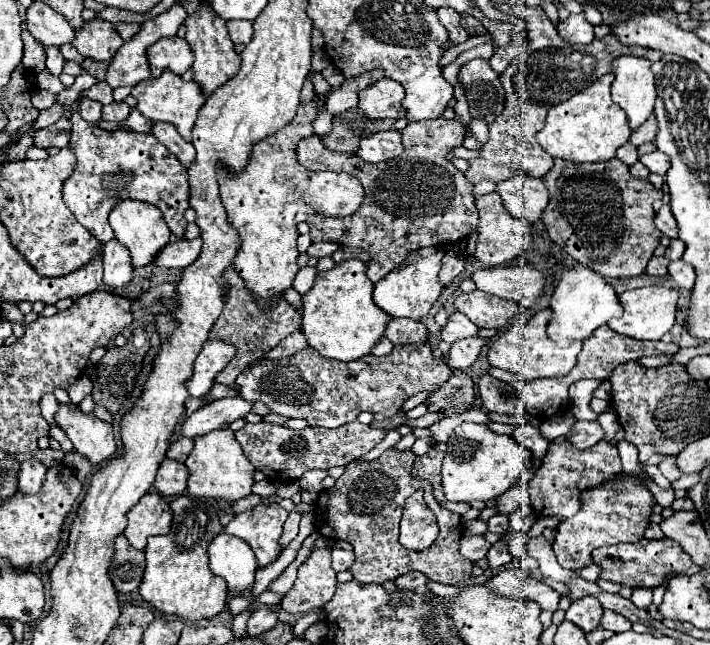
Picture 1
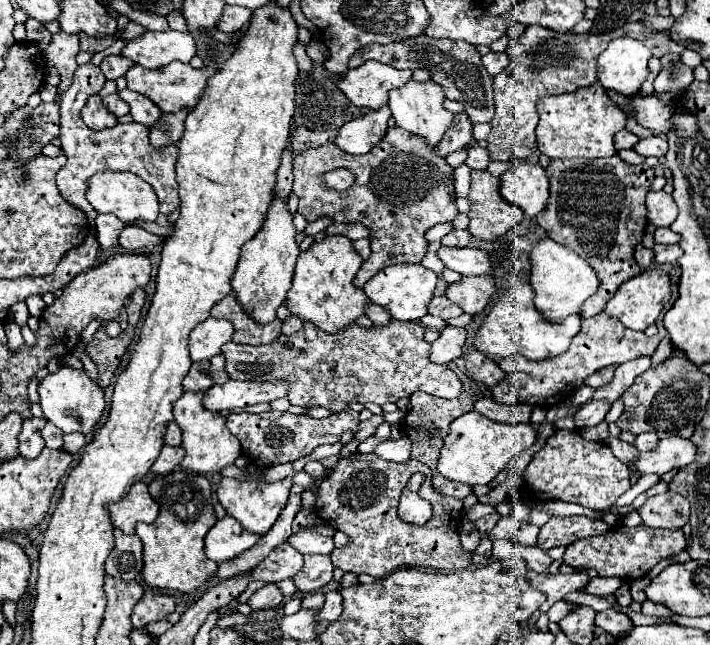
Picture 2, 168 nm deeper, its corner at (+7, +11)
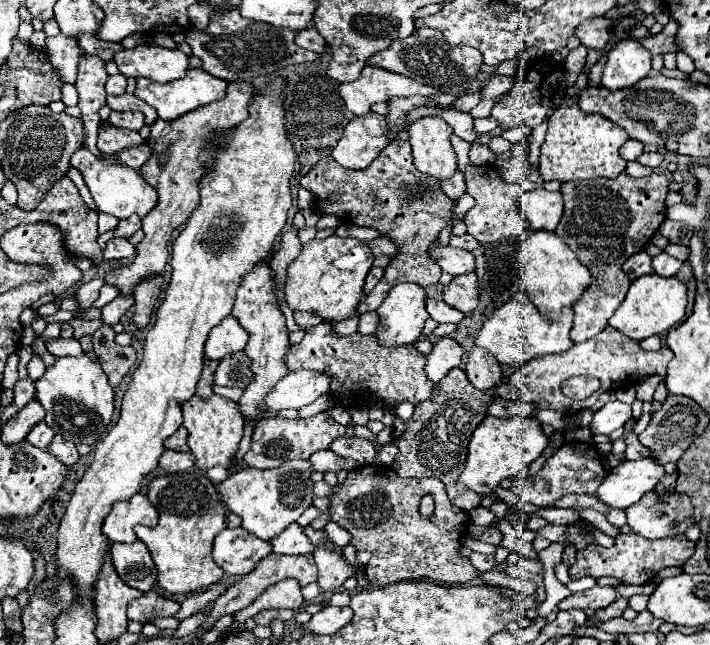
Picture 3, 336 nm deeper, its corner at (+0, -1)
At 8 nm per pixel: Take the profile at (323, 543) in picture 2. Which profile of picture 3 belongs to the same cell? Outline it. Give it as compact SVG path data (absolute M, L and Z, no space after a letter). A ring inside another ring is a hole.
M289 524L277 538L271 540L273 552L279 554L295 554L295 556L305 556L315 552L315 544L307 538L305 530L299 524Z

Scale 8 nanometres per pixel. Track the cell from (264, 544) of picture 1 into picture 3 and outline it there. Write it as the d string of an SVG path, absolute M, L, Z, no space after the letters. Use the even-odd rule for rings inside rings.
M291 460L279 468L257 470L247 468L237 474L229 474L225 482L219 484L219 494L223 504L243 518L243 528L261 540L273 540L279 536L287 524L297 522L297 518L311 506L314 497L328 497L332 487L324 480L311 482L311 462L309 460Z

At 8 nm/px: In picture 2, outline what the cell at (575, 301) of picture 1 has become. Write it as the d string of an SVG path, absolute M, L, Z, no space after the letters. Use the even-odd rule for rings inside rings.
M550 238L540 240L532 248L530 264L532 264L530 284L534 288L534 304L538 312L550 322L564 320L568 314L578 314L578 306L582 306L582 302L588 296L592 296L598 288L598 280L596 280L598 276L590 268L590 264L586 264L576 252L560 246Z

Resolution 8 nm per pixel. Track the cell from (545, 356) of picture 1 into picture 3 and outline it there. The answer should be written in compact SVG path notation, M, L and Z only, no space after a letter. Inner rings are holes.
M517 292L509 302L499 306L489 320L485 320L483 328L477 334L475 346L485 348L491 356L497 358L499 364L517 368L537 356L567 352L573 346L573 340L569 340L571 328L573 328L573 310L571 308L565 308L563 316L559 320L547 320L533 306L527 292Z

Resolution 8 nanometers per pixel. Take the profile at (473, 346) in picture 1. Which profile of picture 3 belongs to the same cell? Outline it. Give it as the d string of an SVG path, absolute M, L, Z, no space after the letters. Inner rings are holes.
M441 338L431 354L427 356L427 364L425 364L425 372L429 376L429 380L439 382L451 368L457 368L461 364L461 356L463 356L463 346L453 340L453 338Z

